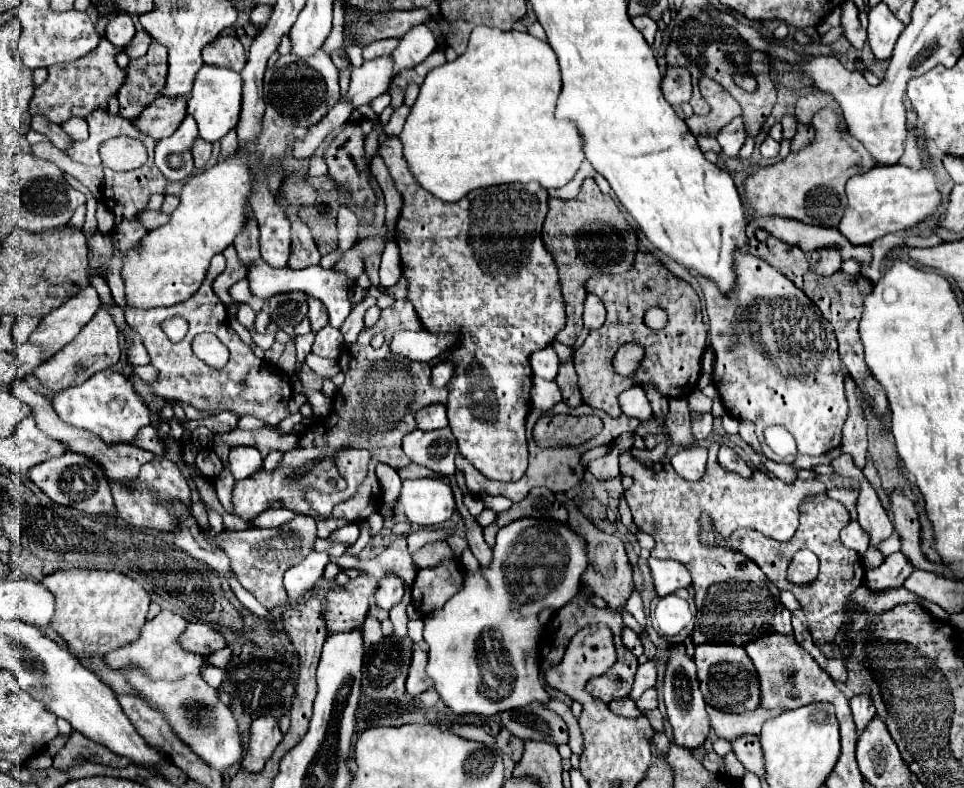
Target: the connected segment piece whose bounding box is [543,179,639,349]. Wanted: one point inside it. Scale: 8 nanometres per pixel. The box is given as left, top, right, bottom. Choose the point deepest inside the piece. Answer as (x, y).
(588, 235)

